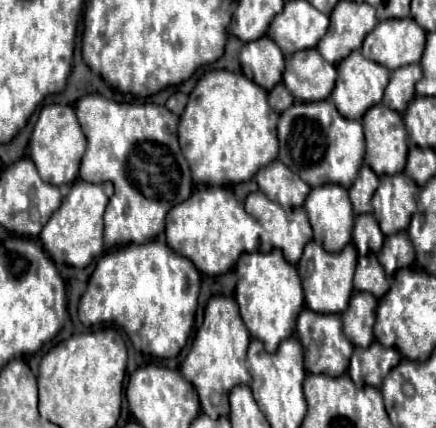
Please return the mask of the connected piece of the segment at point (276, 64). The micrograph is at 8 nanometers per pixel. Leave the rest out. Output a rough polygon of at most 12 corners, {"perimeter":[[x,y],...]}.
{"perimeter":[[269,37],[239,53],[243,75],[267,91],[281,83],[283,53]]}

